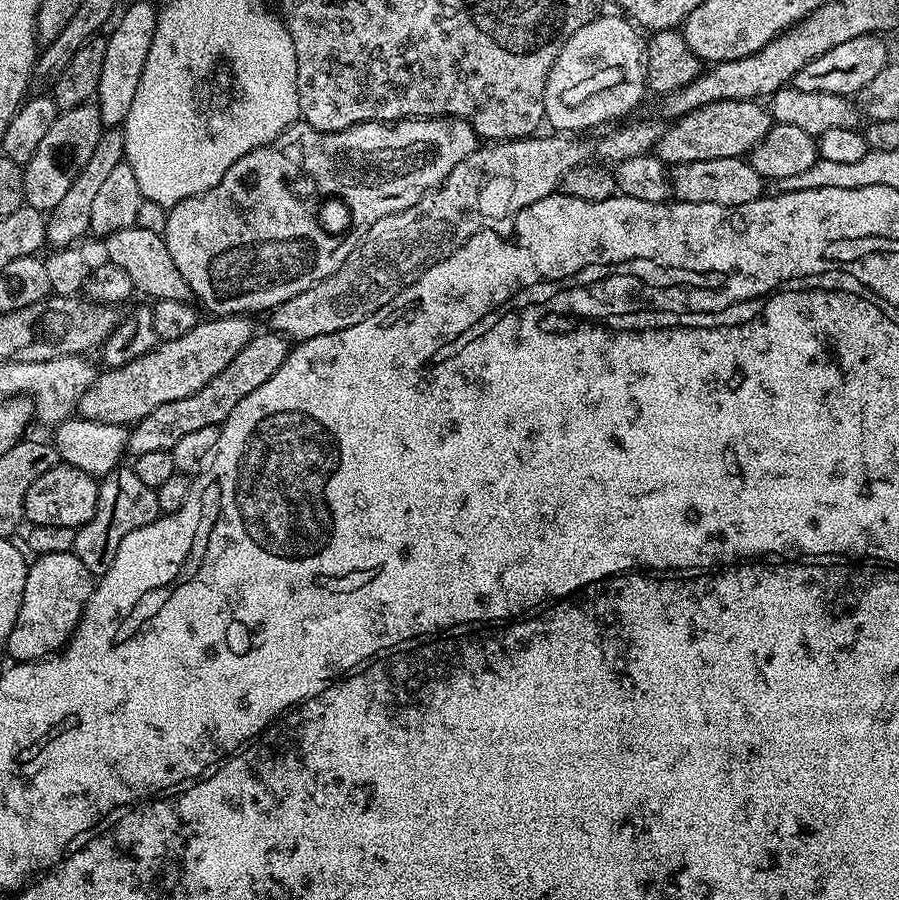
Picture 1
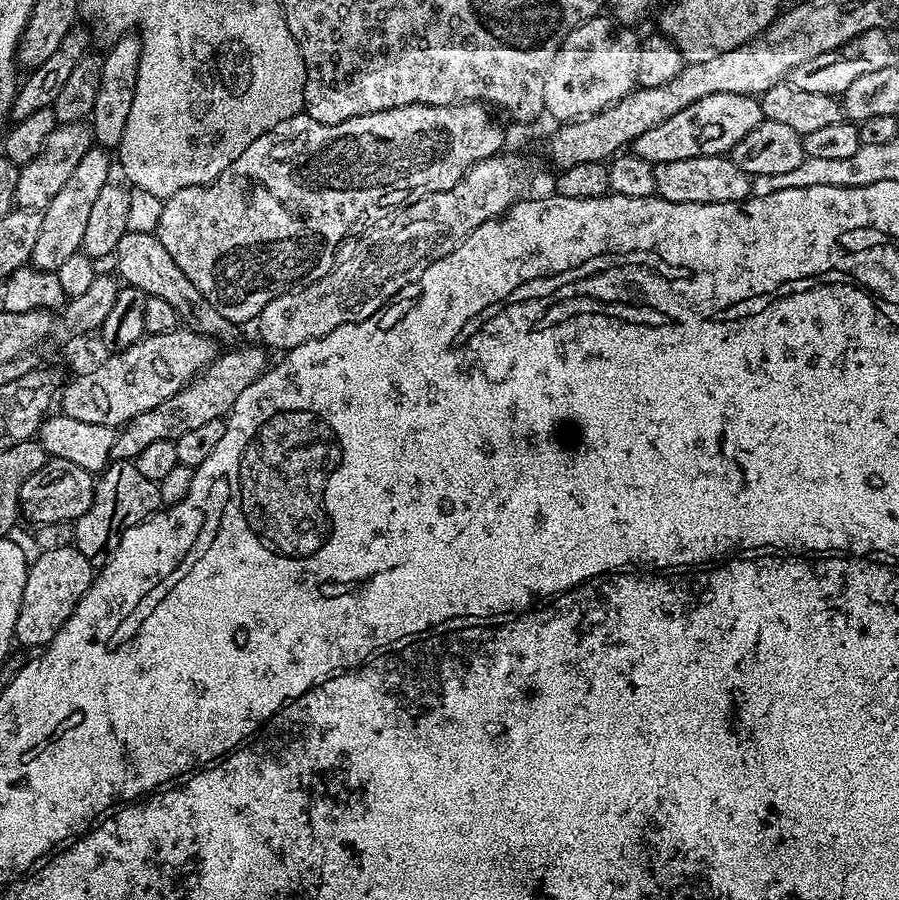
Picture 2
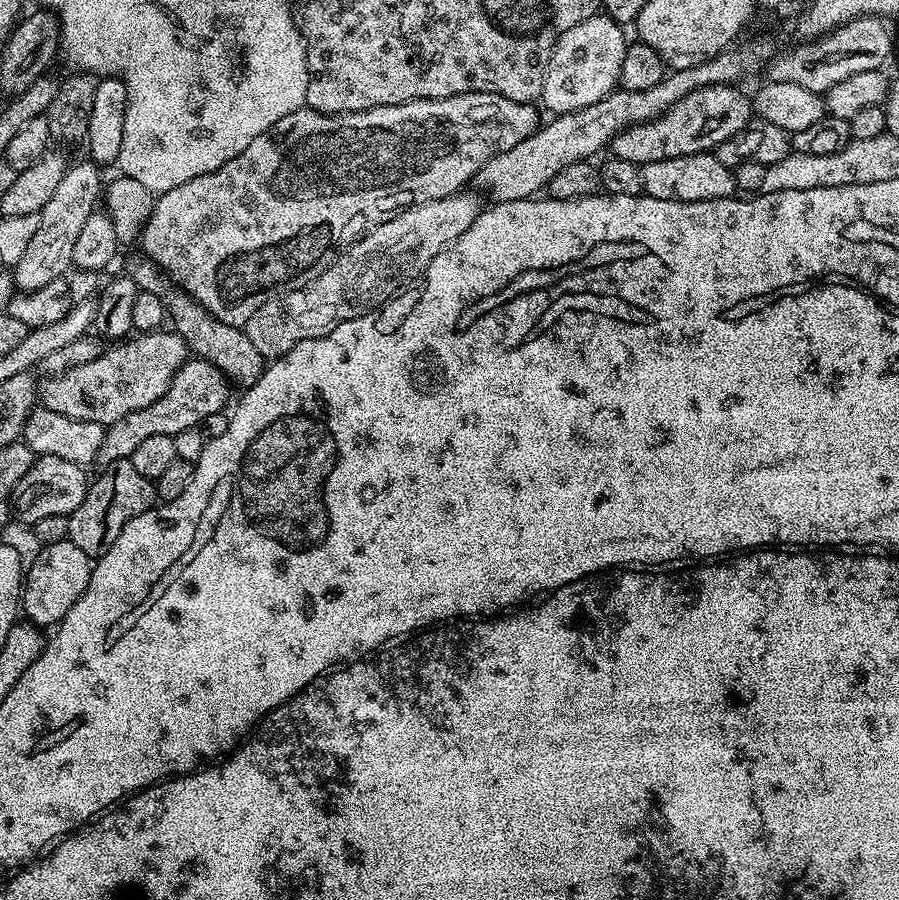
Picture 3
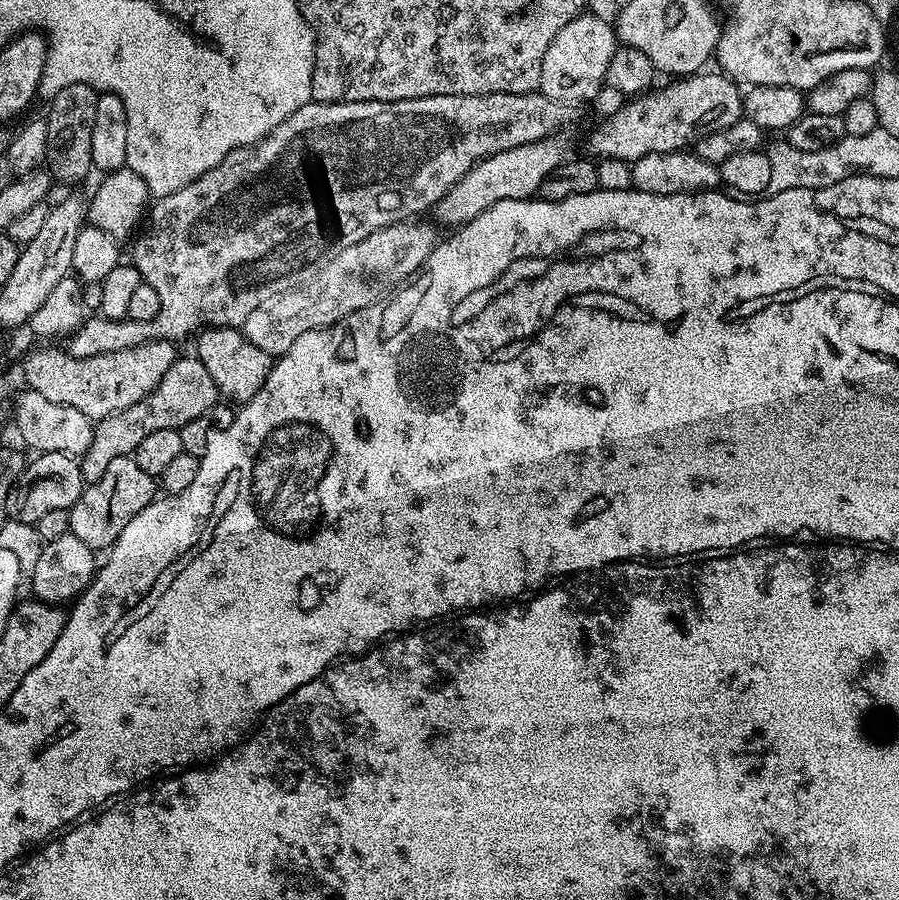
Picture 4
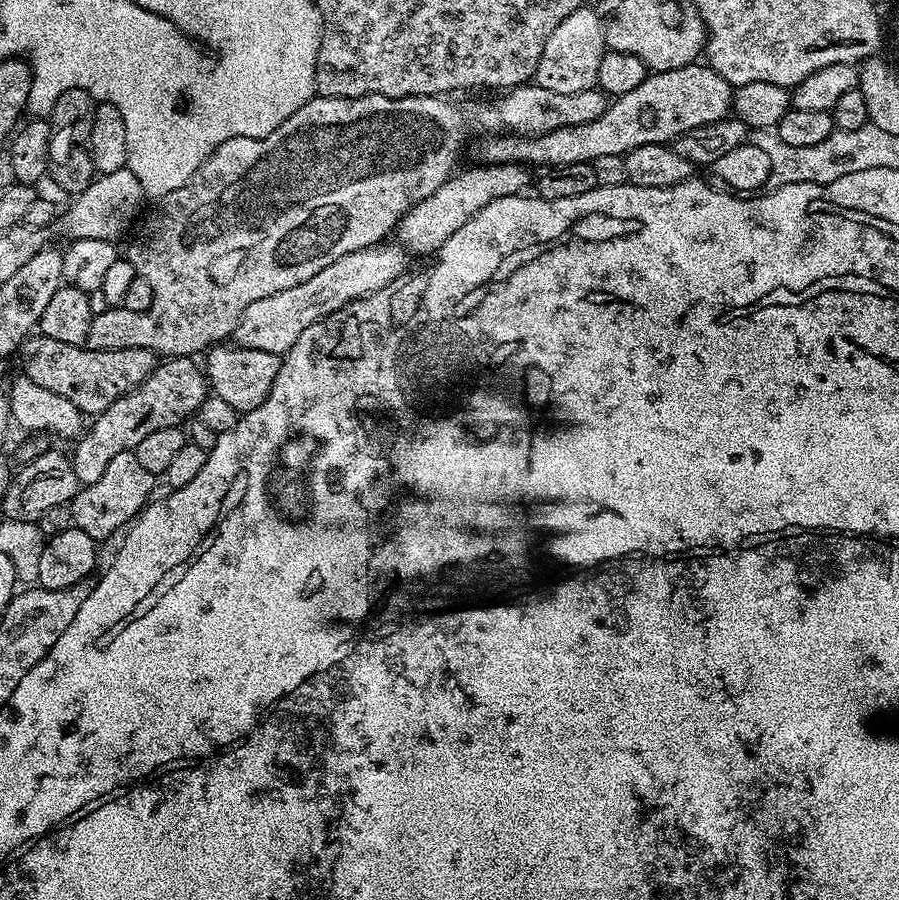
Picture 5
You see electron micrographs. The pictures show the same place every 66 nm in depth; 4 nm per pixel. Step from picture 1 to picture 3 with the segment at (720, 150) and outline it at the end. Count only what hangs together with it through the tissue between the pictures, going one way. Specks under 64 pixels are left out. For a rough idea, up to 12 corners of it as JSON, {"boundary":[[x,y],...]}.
{"boundary":[[719,84],[618,133],[611,155],[643,166],[712,152],[754,119]]}

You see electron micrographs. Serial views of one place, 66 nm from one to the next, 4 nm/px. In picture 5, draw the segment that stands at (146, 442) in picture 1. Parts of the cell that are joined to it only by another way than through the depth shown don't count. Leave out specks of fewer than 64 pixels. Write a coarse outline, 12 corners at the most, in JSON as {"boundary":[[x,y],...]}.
{"boundary":[[186,356],[161,359],[70,452],[77,485],[179,428],[210,395]]}

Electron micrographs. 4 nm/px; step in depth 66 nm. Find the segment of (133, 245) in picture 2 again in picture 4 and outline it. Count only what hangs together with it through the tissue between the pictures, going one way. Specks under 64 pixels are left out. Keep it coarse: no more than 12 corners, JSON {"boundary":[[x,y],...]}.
{"boundary":[[208,326],[194,355],[225,401],[254,398],[274,357],[239,327]]}

